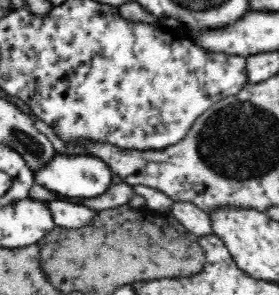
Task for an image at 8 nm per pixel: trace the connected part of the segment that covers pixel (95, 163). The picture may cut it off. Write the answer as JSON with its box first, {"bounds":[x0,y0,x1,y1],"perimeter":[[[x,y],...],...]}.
{"bounds":[35,155,113,200],"perimeter":[[[58,155],[53,156],[53,160],[41,170],[35,172],[35,179],[40,184],[53,192],[66,197],[67,200],[95,198],[105,194],[113,184],[113,174],[111,167],[103,162],[103,159],[91,155]]]}

